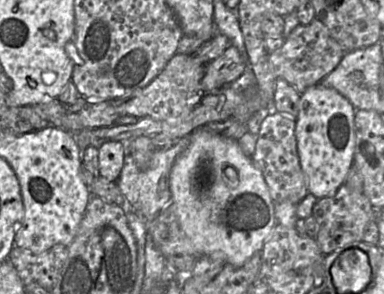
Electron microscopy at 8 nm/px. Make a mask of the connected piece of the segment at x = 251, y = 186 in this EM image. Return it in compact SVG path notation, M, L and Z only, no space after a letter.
M205 126L190 136L190 145L177 157L170 173L171 199L180 227L199 257L221 252L227 264L242 266L253 255L261 252L276 226L275 203L261 171L253 165L252 158L244 154L237 139L225 137Z

